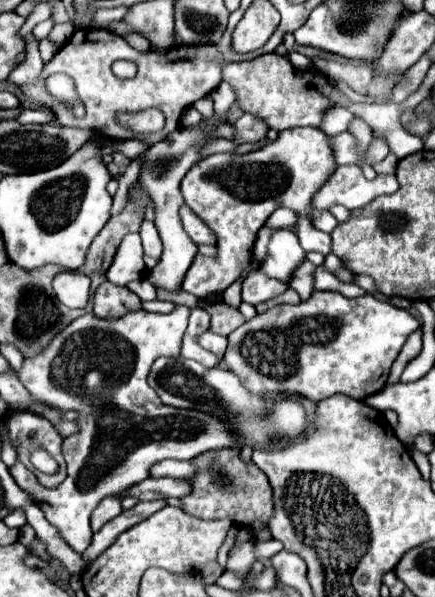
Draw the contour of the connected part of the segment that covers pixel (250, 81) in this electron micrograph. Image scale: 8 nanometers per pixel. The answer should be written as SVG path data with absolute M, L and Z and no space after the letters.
M277 52L261 54L251 62L223 64L223 80L233 86L237 104L243 112L263 118L267 126L277 132L293 126L319 126L329 108L351 104L335 80L317 70L299 70L287 56Z

